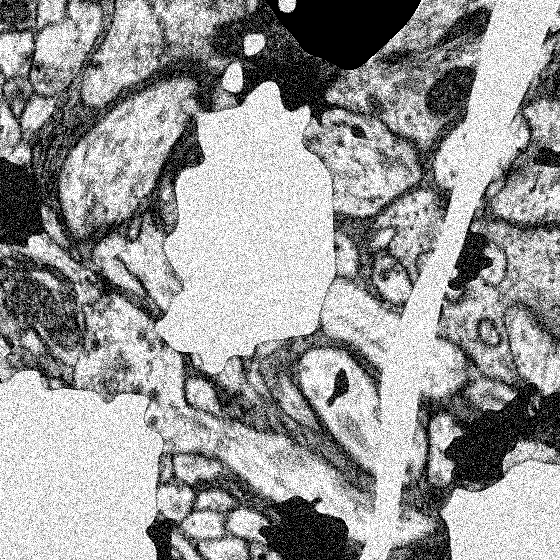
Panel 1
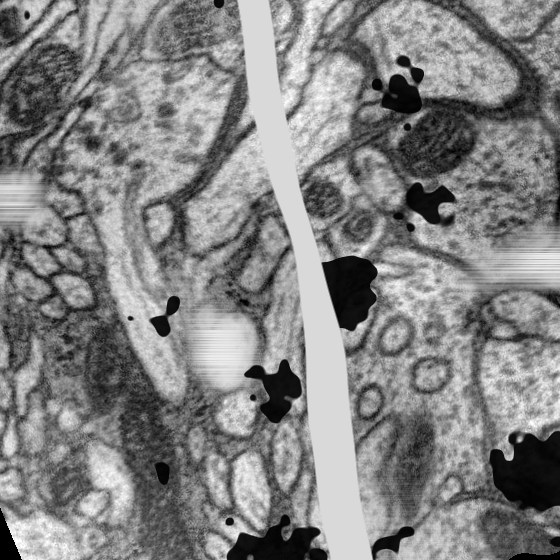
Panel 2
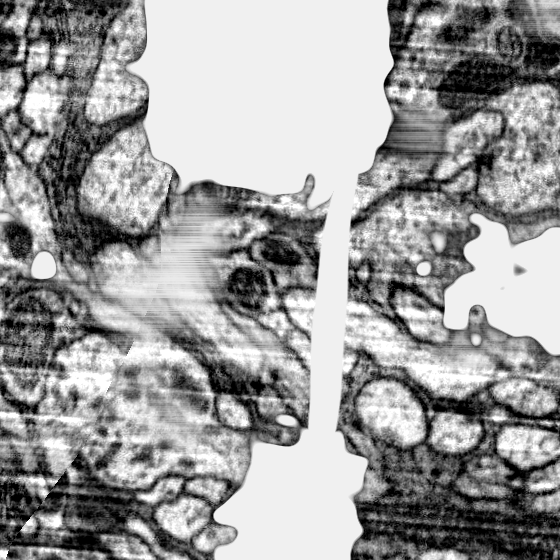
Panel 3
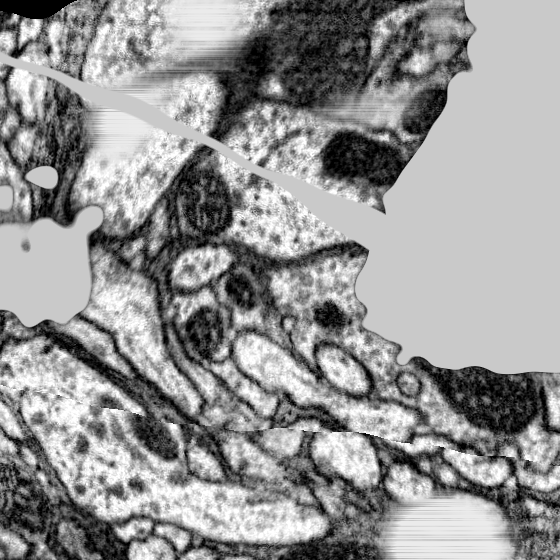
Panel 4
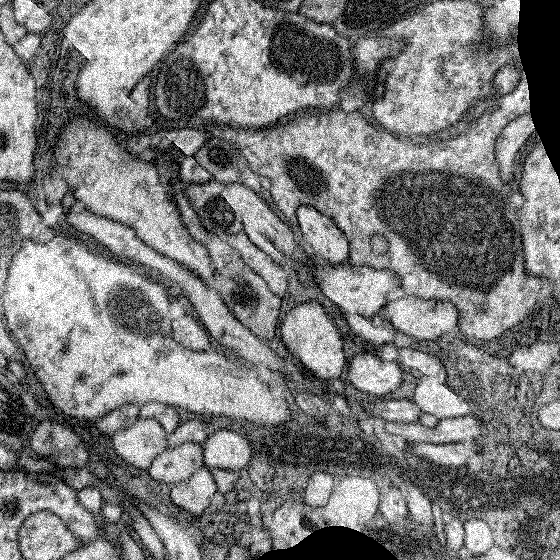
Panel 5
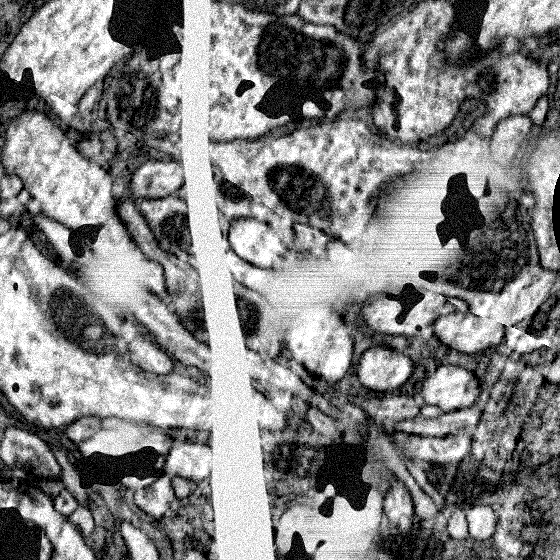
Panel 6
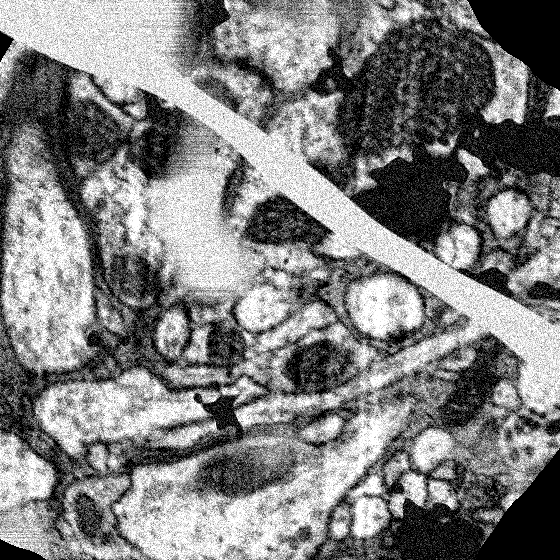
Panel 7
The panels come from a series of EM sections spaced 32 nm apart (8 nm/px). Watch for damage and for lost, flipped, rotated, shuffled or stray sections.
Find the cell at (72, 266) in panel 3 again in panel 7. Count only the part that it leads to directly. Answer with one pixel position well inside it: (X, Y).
(98, 455)

